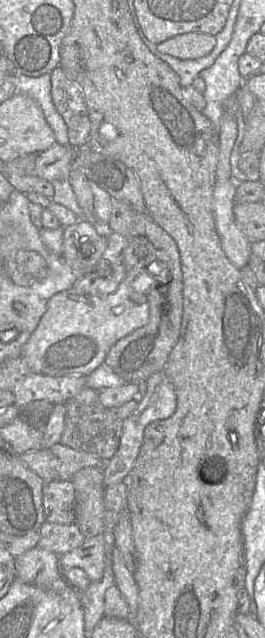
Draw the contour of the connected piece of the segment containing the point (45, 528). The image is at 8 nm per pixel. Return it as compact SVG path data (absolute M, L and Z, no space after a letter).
M45 521L39 533L40 539L36 547L58 556L78 548L86 539L75 522L64 525Z

